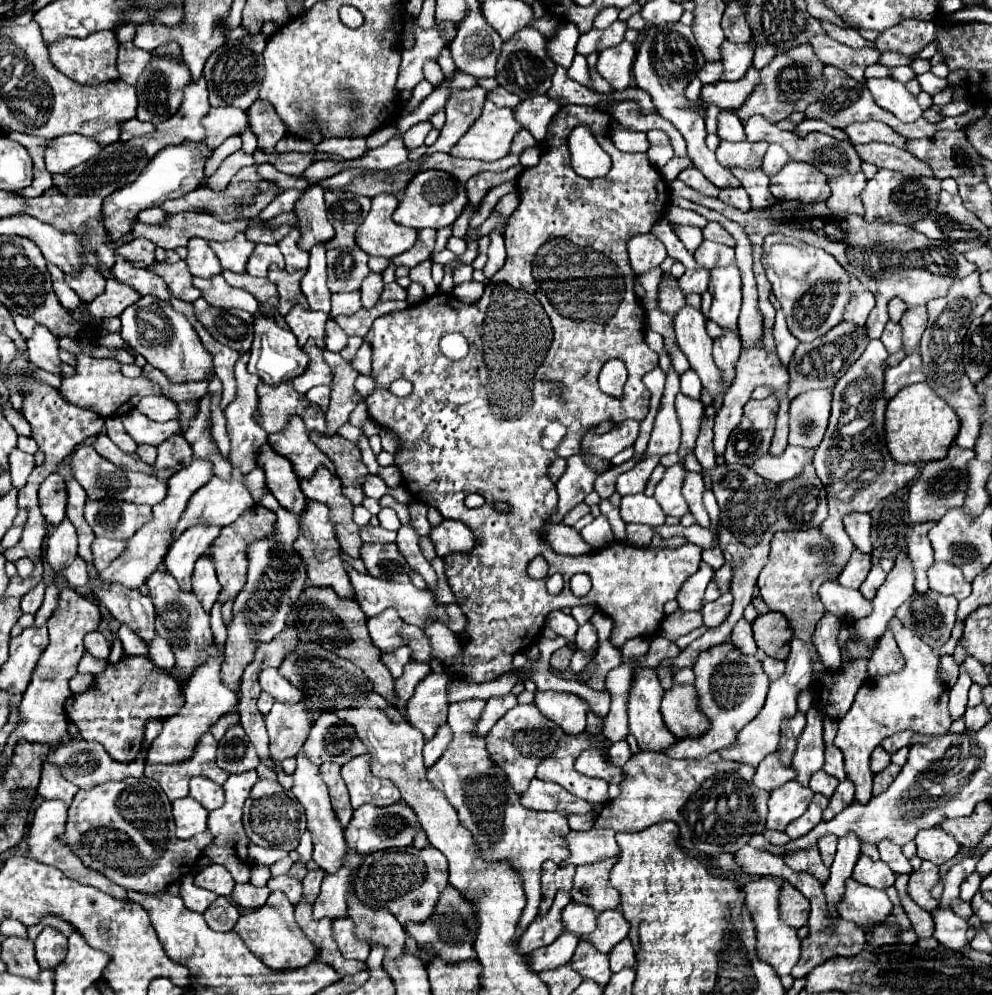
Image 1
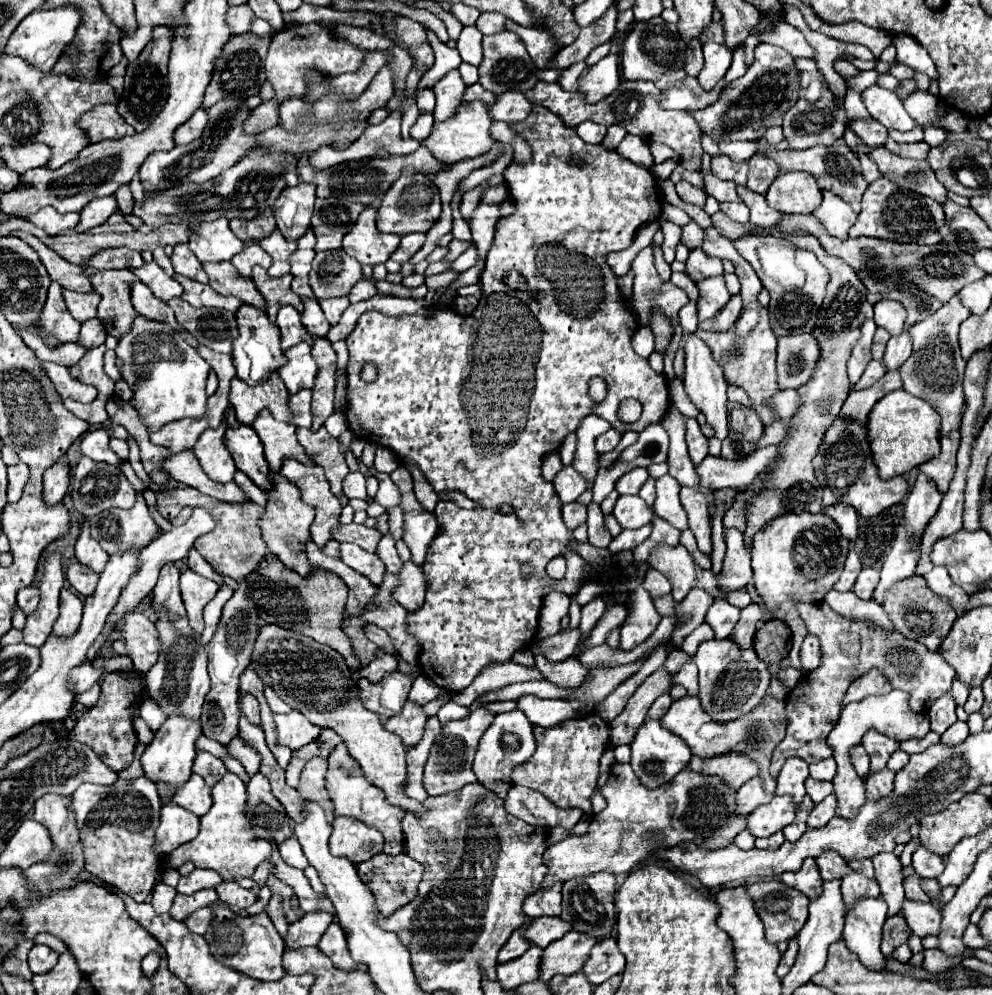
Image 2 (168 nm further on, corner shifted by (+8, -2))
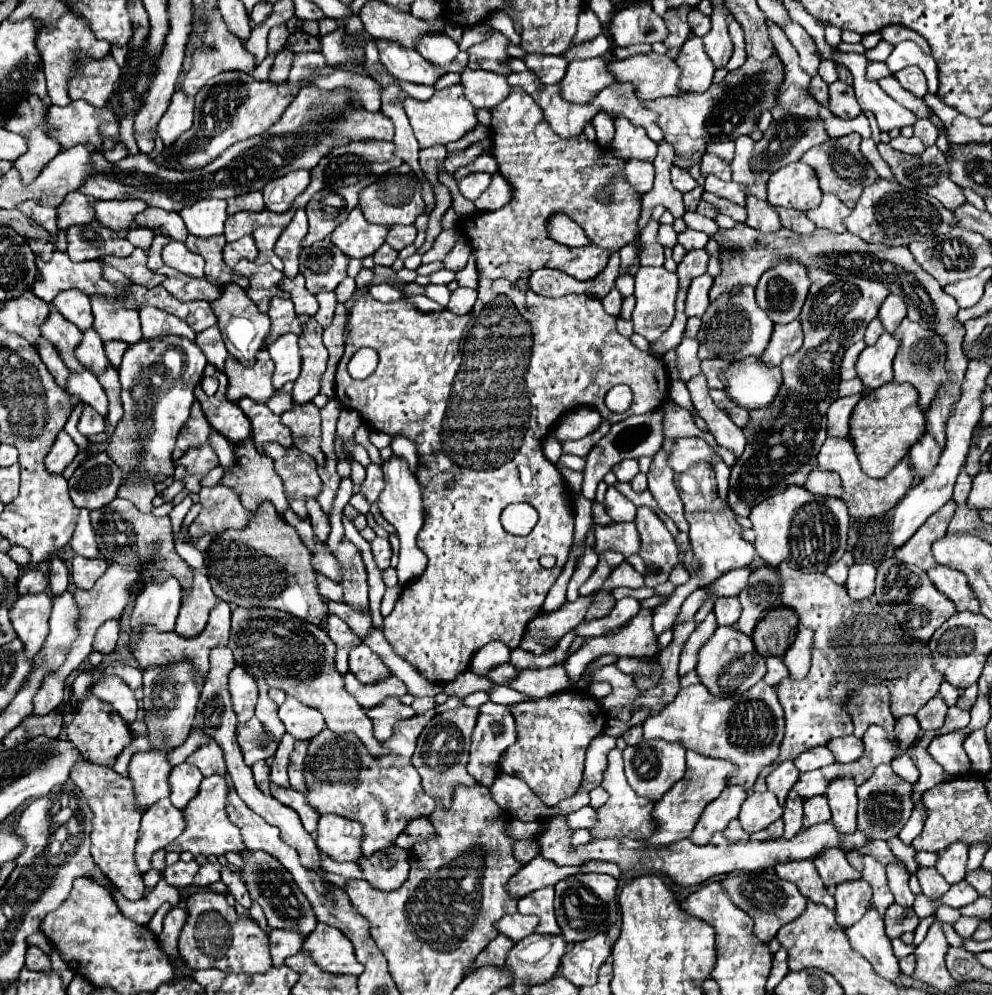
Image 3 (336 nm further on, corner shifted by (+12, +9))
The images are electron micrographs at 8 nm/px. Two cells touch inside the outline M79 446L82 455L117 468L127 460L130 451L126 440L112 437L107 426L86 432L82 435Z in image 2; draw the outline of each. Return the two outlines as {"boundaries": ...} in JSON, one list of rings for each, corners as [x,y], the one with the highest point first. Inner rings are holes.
{"boundaries":[[[[107,426],[89,430],[81,437],[80,453],[95,462],[103,462],[119,468],[124,460],[121,460],[110,447],[110,431]]],[[[110,437],[110,447],[121,460],[127,460],[129,457],[129,446],[126,440],[117,437]]]]}

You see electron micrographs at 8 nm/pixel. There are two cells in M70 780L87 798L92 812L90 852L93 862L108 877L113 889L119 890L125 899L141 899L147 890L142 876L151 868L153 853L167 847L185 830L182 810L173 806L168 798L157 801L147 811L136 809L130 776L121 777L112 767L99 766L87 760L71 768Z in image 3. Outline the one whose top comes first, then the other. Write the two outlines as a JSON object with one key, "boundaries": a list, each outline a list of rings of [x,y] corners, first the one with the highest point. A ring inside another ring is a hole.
{"boundaries":[[[[86,760],[71,768],[70,780],[87,798],[92,812],[90,852],[93,862],[108,877],[113,889],[119,890],[125,899],[141,899],[147,889],[135,864],[134,849],[143,812],[135,808],[135,794],[130,776],[121,777],[112,767],[99,766]]],[[[168,798],[157,801],[156,805],[143,812],[134,849],[140,876],[150,870],[153,853],[175,841],[185,830],[185,824],[182,810],[173,806]]]]}

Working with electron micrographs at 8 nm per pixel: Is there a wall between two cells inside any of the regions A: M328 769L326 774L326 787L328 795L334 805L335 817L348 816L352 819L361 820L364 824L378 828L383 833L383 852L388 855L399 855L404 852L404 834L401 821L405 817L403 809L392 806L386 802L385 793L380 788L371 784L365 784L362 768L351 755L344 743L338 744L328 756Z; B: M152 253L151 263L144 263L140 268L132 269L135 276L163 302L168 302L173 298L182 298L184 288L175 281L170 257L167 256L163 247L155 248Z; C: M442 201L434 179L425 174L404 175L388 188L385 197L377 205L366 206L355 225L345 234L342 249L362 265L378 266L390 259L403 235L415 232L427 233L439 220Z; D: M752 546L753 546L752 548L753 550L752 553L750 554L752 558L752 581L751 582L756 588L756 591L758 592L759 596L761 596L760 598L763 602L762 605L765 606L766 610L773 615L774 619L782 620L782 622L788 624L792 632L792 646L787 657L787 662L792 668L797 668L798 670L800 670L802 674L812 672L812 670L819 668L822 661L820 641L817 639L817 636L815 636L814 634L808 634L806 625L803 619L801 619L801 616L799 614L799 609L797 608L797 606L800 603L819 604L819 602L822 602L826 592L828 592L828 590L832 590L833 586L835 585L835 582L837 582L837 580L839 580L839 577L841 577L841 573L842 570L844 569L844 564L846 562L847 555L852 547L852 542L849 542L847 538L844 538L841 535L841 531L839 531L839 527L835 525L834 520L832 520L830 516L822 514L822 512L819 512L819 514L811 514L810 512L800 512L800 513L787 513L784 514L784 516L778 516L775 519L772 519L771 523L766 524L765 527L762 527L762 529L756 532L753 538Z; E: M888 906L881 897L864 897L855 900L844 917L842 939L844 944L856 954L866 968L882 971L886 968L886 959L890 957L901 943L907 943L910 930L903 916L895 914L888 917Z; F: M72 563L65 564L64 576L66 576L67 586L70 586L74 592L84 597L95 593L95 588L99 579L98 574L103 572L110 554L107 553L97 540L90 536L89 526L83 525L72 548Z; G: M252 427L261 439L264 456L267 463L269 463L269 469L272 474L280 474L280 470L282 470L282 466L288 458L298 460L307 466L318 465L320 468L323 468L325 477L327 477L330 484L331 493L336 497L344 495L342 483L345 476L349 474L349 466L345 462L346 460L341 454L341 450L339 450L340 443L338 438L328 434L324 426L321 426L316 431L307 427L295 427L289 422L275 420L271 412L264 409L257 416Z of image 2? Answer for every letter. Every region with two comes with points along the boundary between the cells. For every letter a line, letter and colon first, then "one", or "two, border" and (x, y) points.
A: one
B: two, border (153, 261), (167, 273), (173, 275)
C: two, border (377, 205), (376, 226), (383, 232), (395, 233), (401, 237)
D: two, border (808, 634), (802, 640), (799, 649), (800, 664), (806, 672)
E: two, border (887, 916), (883, 922), (879, 942), (879, 949), (886, 958)
F: two, border (74, 559), (89, 567), (97, 575)
G: two, border (297, 427), (295, 437), (315, 464)

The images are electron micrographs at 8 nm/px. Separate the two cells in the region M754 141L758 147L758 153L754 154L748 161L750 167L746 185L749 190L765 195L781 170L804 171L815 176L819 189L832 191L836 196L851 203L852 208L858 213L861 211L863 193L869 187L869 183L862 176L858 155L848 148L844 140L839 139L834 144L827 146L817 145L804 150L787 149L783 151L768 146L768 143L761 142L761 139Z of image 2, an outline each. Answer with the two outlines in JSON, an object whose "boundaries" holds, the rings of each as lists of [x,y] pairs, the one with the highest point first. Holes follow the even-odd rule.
{"boundaries":[[[[761,139],[754,140],[758,147],[758,153],[765,154],[768,158],[775,159],[776,164],[781,170],[785,171],[804,171],[815,176],[817,185],[821,190],[830,190],[836,196],[843,198],[851,203],[858,213],[861,211],[861,201],[865,189],[869,187],[862,176],[862,168],[859,157],[848,148],[844,140],[839,139],[831,145],[817,145],[804,150],[776,150],[768,143],[761,142]]],[[[760,153],[754,154],[748,162],[750,167],[746,183],[747,188],[765,195],[771,183],[779,176],[780,167],[776,164],[775,159]]]]}

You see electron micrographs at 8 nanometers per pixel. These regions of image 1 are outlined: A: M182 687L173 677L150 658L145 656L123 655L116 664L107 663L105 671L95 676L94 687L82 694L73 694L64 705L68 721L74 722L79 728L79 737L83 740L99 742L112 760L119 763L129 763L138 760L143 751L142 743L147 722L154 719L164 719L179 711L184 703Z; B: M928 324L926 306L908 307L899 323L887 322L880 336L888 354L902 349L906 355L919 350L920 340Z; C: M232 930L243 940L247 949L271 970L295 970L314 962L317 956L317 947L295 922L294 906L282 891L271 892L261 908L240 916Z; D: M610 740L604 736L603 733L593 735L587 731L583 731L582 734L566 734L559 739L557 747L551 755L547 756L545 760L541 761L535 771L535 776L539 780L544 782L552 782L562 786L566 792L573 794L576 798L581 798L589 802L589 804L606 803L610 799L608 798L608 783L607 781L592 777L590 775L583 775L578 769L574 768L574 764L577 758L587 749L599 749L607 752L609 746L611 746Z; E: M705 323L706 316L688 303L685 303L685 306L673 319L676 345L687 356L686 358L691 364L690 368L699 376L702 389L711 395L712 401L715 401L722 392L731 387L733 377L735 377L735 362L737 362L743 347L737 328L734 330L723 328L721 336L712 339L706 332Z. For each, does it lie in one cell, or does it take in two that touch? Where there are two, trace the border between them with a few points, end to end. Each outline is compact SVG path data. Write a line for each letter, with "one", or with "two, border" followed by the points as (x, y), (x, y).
A: one
B: two, border (897, 323), (901, 329), (902, 348)
C: one
D: one
E: two, border (713, 339), (711, 355), (722, 372), (723, 387), (725, 389)

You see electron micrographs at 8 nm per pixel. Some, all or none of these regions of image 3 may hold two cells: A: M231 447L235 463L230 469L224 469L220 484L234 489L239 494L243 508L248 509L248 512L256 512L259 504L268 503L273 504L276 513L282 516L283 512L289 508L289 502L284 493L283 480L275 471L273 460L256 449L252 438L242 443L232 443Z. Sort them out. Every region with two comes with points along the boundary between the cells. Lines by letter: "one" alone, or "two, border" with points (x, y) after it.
A: one

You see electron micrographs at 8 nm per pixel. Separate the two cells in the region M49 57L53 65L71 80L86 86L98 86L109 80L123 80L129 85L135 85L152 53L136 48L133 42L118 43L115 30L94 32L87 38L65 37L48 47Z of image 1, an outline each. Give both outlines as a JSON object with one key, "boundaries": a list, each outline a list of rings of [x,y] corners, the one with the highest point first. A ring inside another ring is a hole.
{"boundaries":[[[[115,30],[94,32],[87,38],[65,37],[48,47],[49,57],[53,65],[71,80],[86,86],[98,86],[109,80],[118,80],[117,70],[118,43]]],[[[132,41],[120,44],[116,62],[119,79],[129,85],[135,85],[151,58],[152,53],[136,48]]]]}

